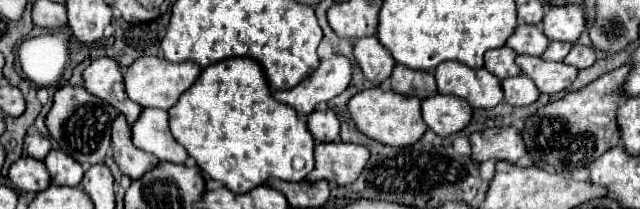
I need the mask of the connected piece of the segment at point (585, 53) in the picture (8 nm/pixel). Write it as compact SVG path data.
M575 44L575 46L571 48L571 52L565 56L563 62L565 62L565 64L573 64L573 66L577 66L579 70L589 68L589 66L595 62L595 50L593 50L593 46Z

